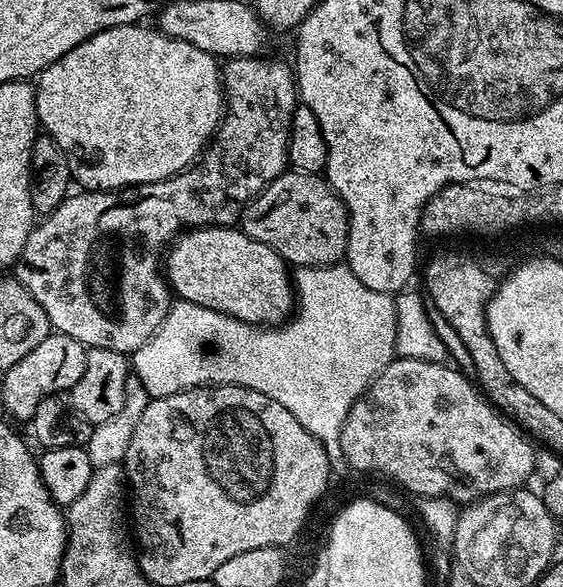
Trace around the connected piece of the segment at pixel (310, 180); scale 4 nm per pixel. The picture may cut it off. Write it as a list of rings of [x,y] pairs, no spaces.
[[[290,169],[271,180],[250,202],[245,203],[239,229],[247,236],[267,244],[290,267],[335,266],[344,259],[349,239],[349,213],[341,197],[321,174],[301,174]]]

